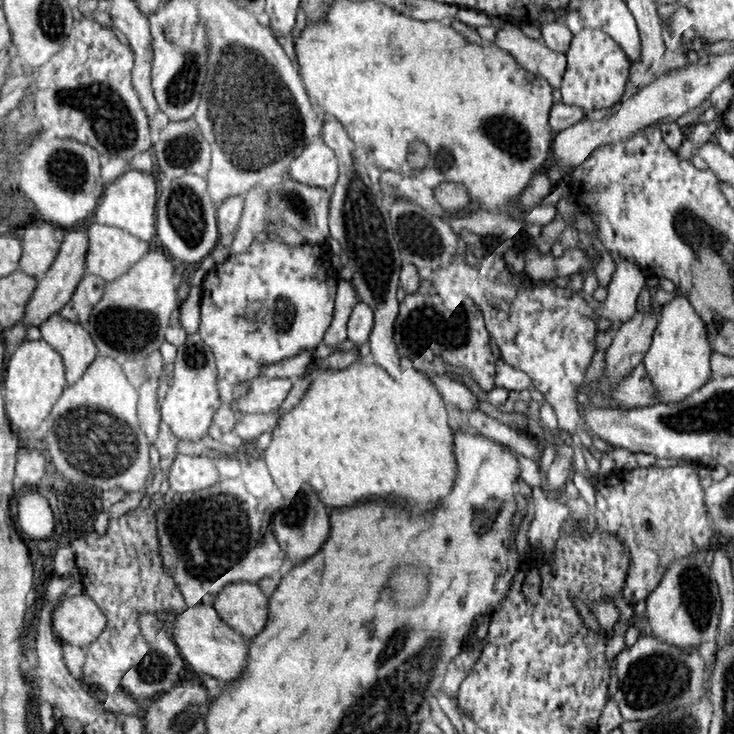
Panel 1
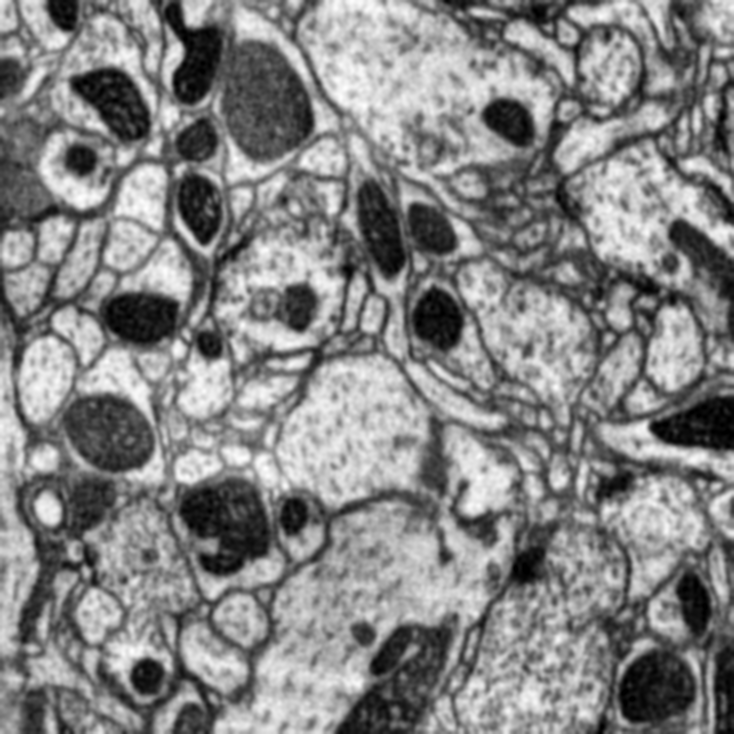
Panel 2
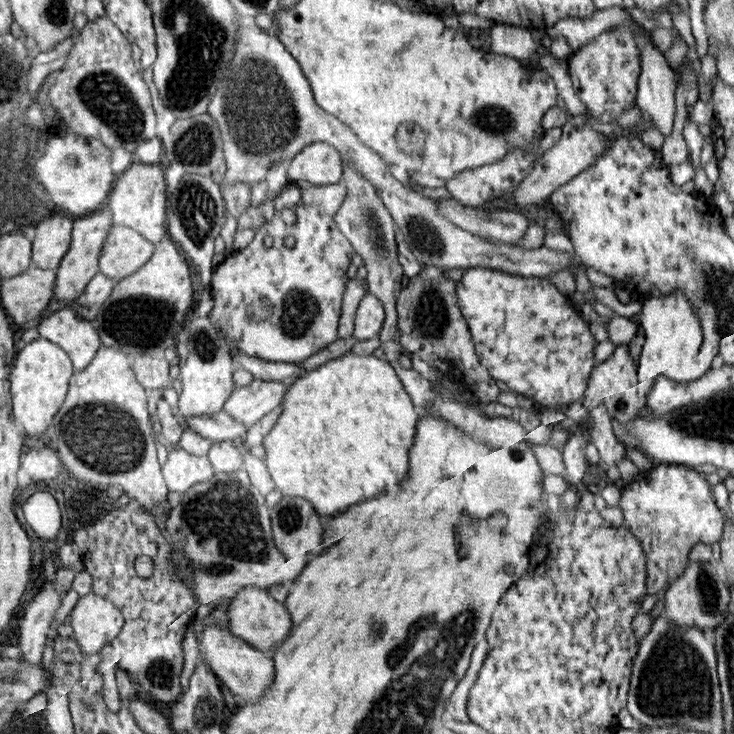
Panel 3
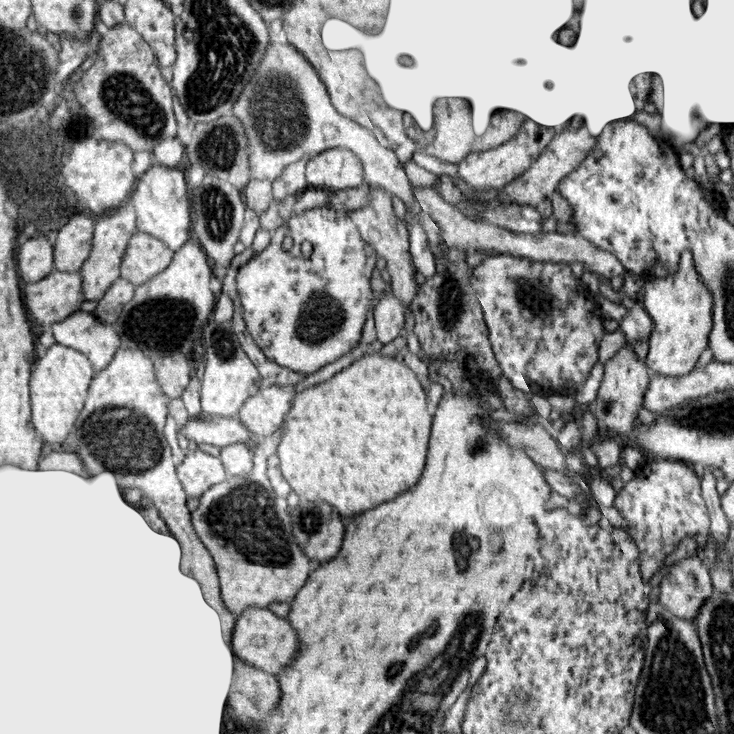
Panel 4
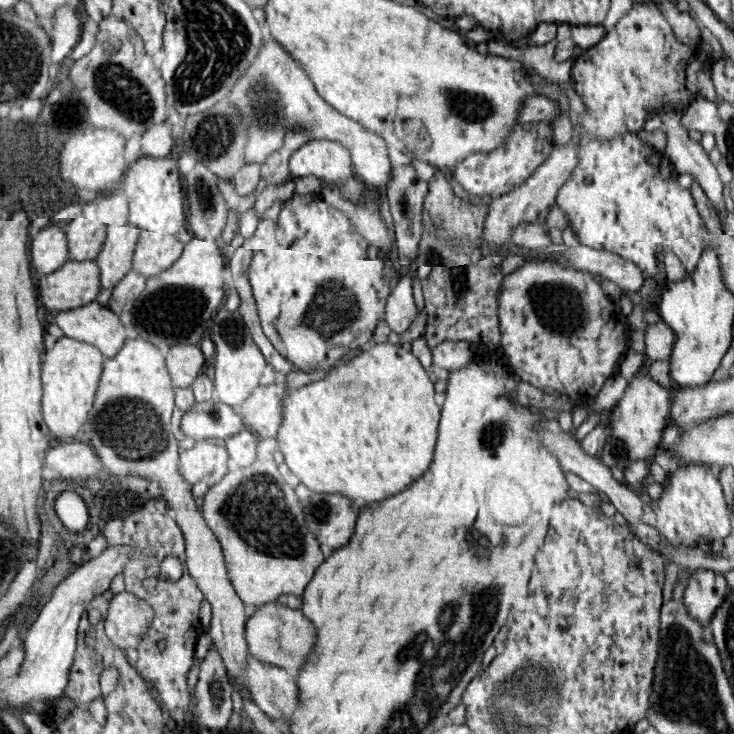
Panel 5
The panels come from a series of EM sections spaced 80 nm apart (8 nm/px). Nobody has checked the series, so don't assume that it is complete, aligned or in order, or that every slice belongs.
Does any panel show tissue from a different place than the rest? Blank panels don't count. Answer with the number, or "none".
none

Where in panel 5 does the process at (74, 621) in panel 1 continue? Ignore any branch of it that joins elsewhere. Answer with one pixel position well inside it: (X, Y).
(130, 617)

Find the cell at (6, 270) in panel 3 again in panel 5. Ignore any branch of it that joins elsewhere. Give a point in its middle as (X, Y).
(51, 252)

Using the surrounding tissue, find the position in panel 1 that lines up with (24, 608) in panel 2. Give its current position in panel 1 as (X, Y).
(16, 617)

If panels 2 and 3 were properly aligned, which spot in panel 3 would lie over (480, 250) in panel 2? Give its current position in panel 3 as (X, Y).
(470, 255)

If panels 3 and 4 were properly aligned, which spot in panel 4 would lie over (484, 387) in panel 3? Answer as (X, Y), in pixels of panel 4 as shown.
(499, 391)

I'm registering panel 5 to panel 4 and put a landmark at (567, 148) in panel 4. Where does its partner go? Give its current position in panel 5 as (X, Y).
(561, 157)

